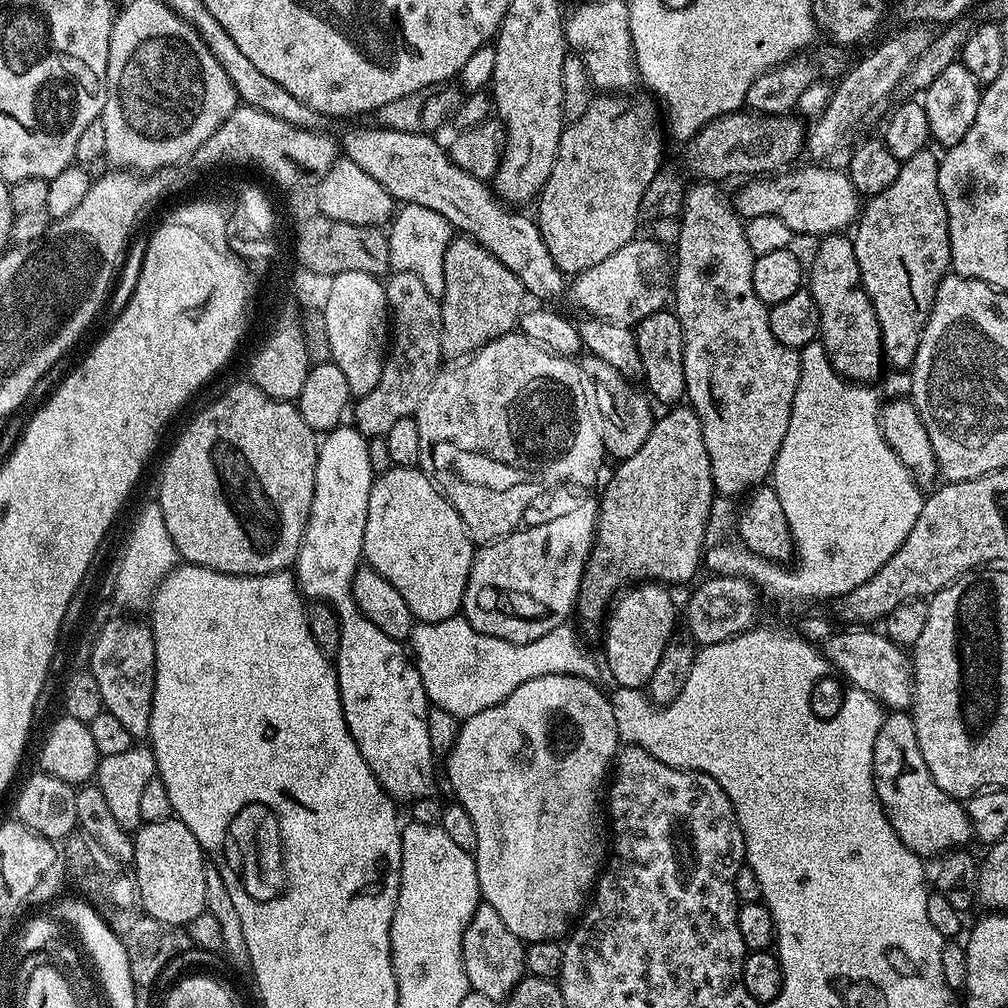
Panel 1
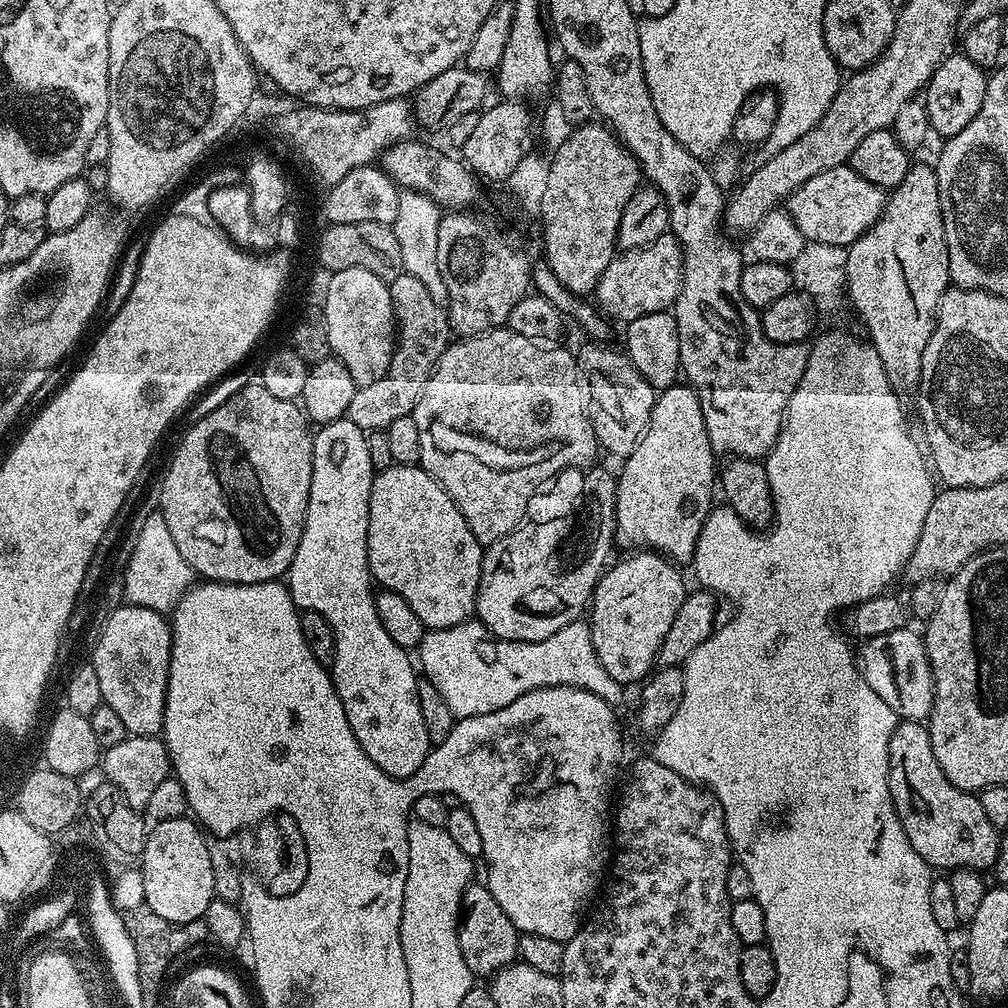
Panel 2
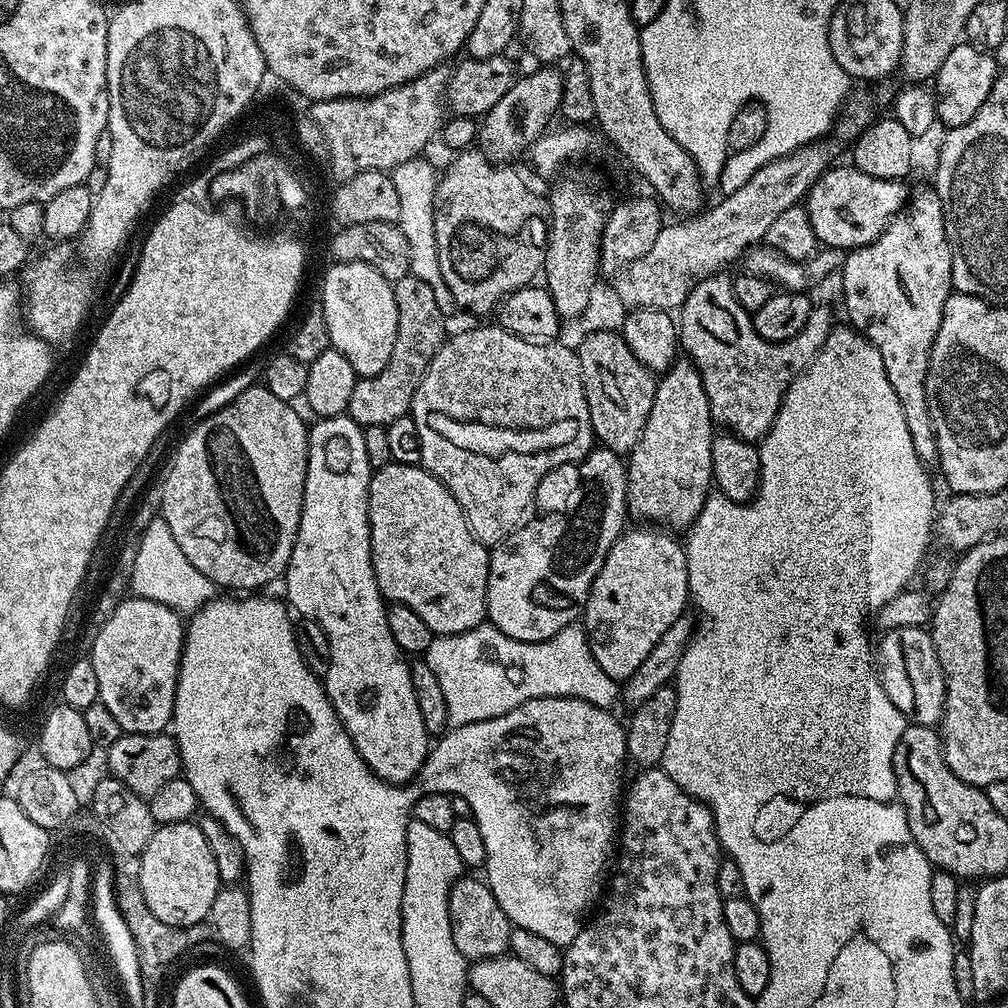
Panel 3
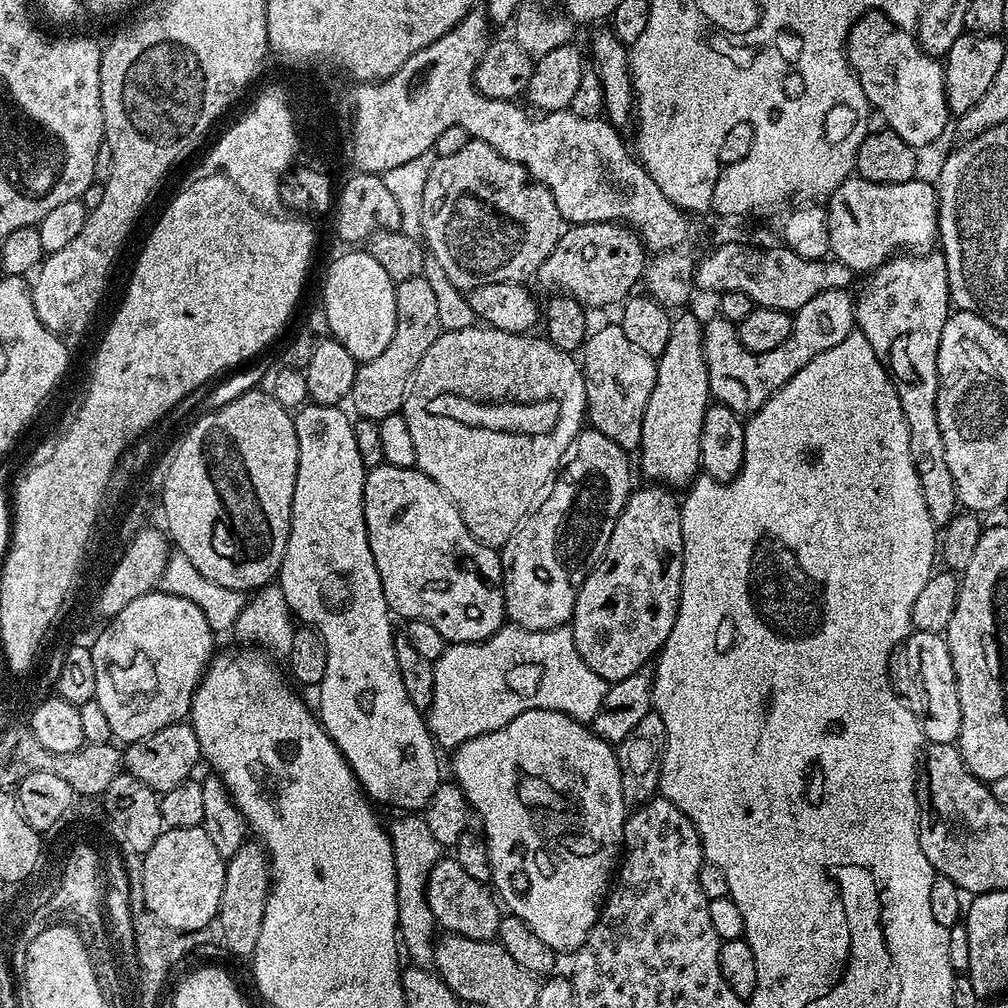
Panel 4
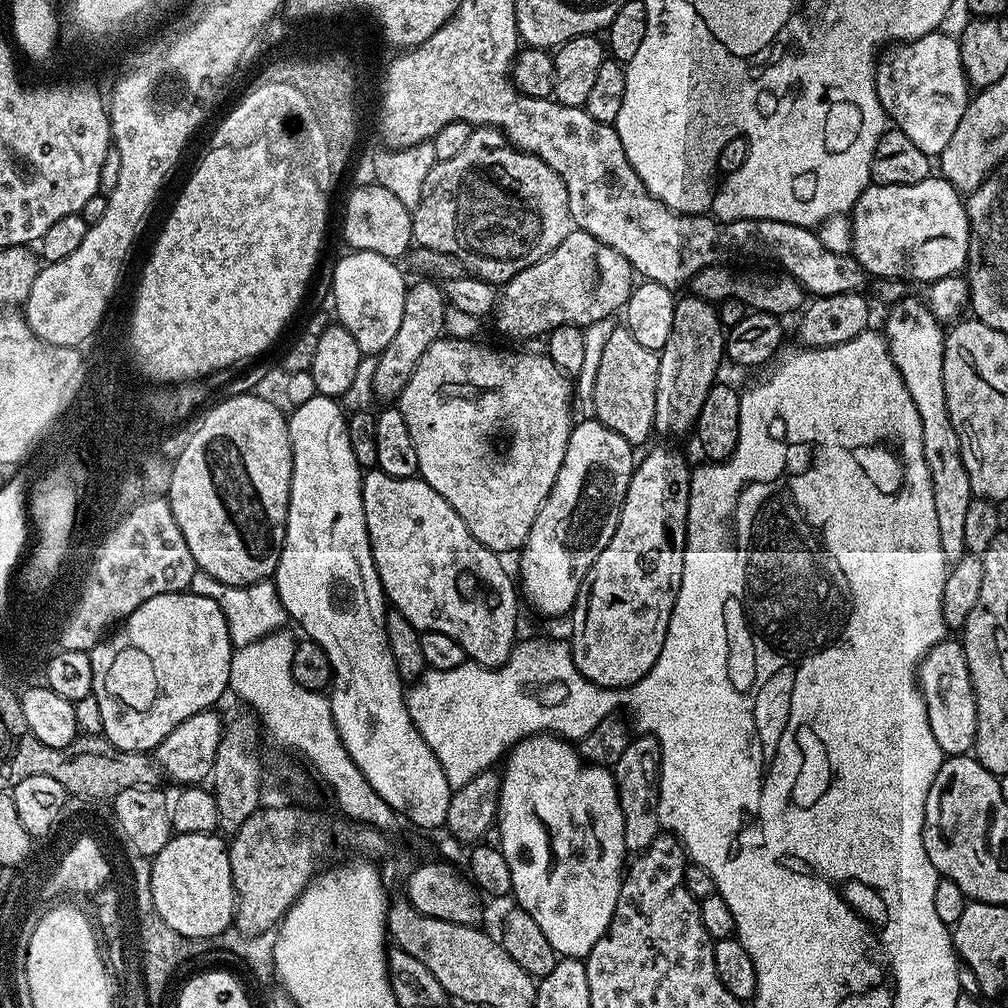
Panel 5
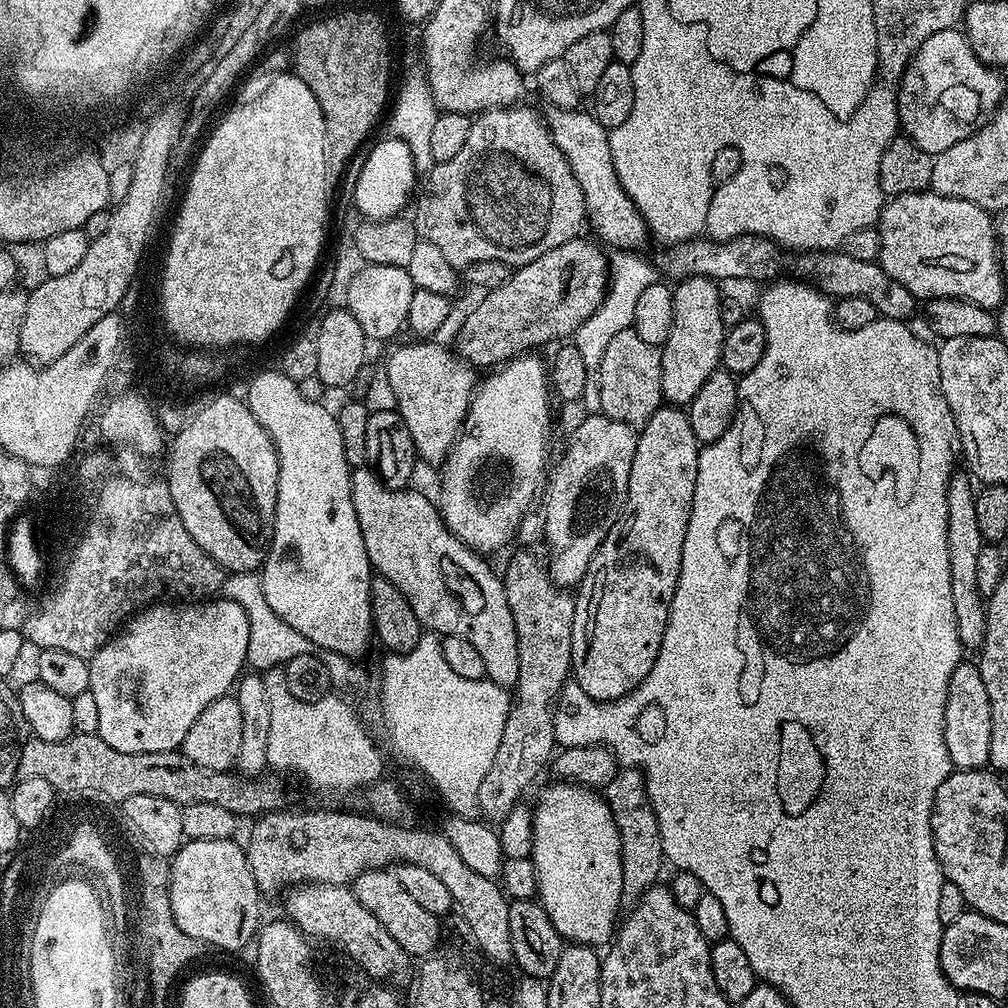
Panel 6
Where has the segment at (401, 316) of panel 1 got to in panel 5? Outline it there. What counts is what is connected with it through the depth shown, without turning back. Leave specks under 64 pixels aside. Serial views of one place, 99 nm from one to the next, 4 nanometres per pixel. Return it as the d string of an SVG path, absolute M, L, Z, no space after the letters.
M418 282L408 284L408 293L402 306L402 323L394 333L390 346L377 355L376 366L372 374L372 388L384 402L399 401L406 382L410 382L410 374L418 366L422 354L430 350L434 341L441 339L444 330L444 310L446 301L444 289L436 282Z

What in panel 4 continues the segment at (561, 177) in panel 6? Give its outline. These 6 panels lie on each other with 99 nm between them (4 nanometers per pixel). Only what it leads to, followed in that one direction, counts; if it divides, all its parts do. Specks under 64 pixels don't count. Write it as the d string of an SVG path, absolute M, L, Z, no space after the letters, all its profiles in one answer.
M469 139L458 154L436 156L432 162L430 178L426 178L426 191L422 194L423 243L431 259L446 270L446 278L461 290L471 290L494 282L511 284L535 277L542 262L560 241L562 217L550 190L538 184L520 164L510 162L486 142Z

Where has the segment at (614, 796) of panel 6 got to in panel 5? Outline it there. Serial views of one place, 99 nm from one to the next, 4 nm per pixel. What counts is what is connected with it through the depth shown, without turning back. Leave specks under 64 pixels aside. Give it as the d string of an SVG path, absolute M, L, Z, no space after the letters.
M651 734L633 737L622 752L622 756L612 767L615 788L618 790L619 806L622 807L624 822L624 844L633 852L644 851L656 840L661 826L656 812L659 800L660 743Z

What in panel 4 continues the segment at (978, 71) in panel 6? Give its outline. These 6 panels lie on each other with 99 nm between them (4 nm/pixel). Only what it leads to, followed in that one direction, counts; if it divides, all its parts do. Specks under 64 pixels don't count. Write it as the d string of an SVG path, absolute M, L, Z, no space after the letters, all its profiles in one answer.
M875 10L865 12L852 23L852 28L848 31L846 51L848 64L860 79L860 85L869 105L884 115L884 120L888 123L885 125L896 132L898 138L902 138L902 142L906 142L914 149L923 150L927 144L934 143L943 134L944 127L950 119L948 99L944 89L944 65L937 57L921 48L919 39L909 29L899 28L887 12Z

